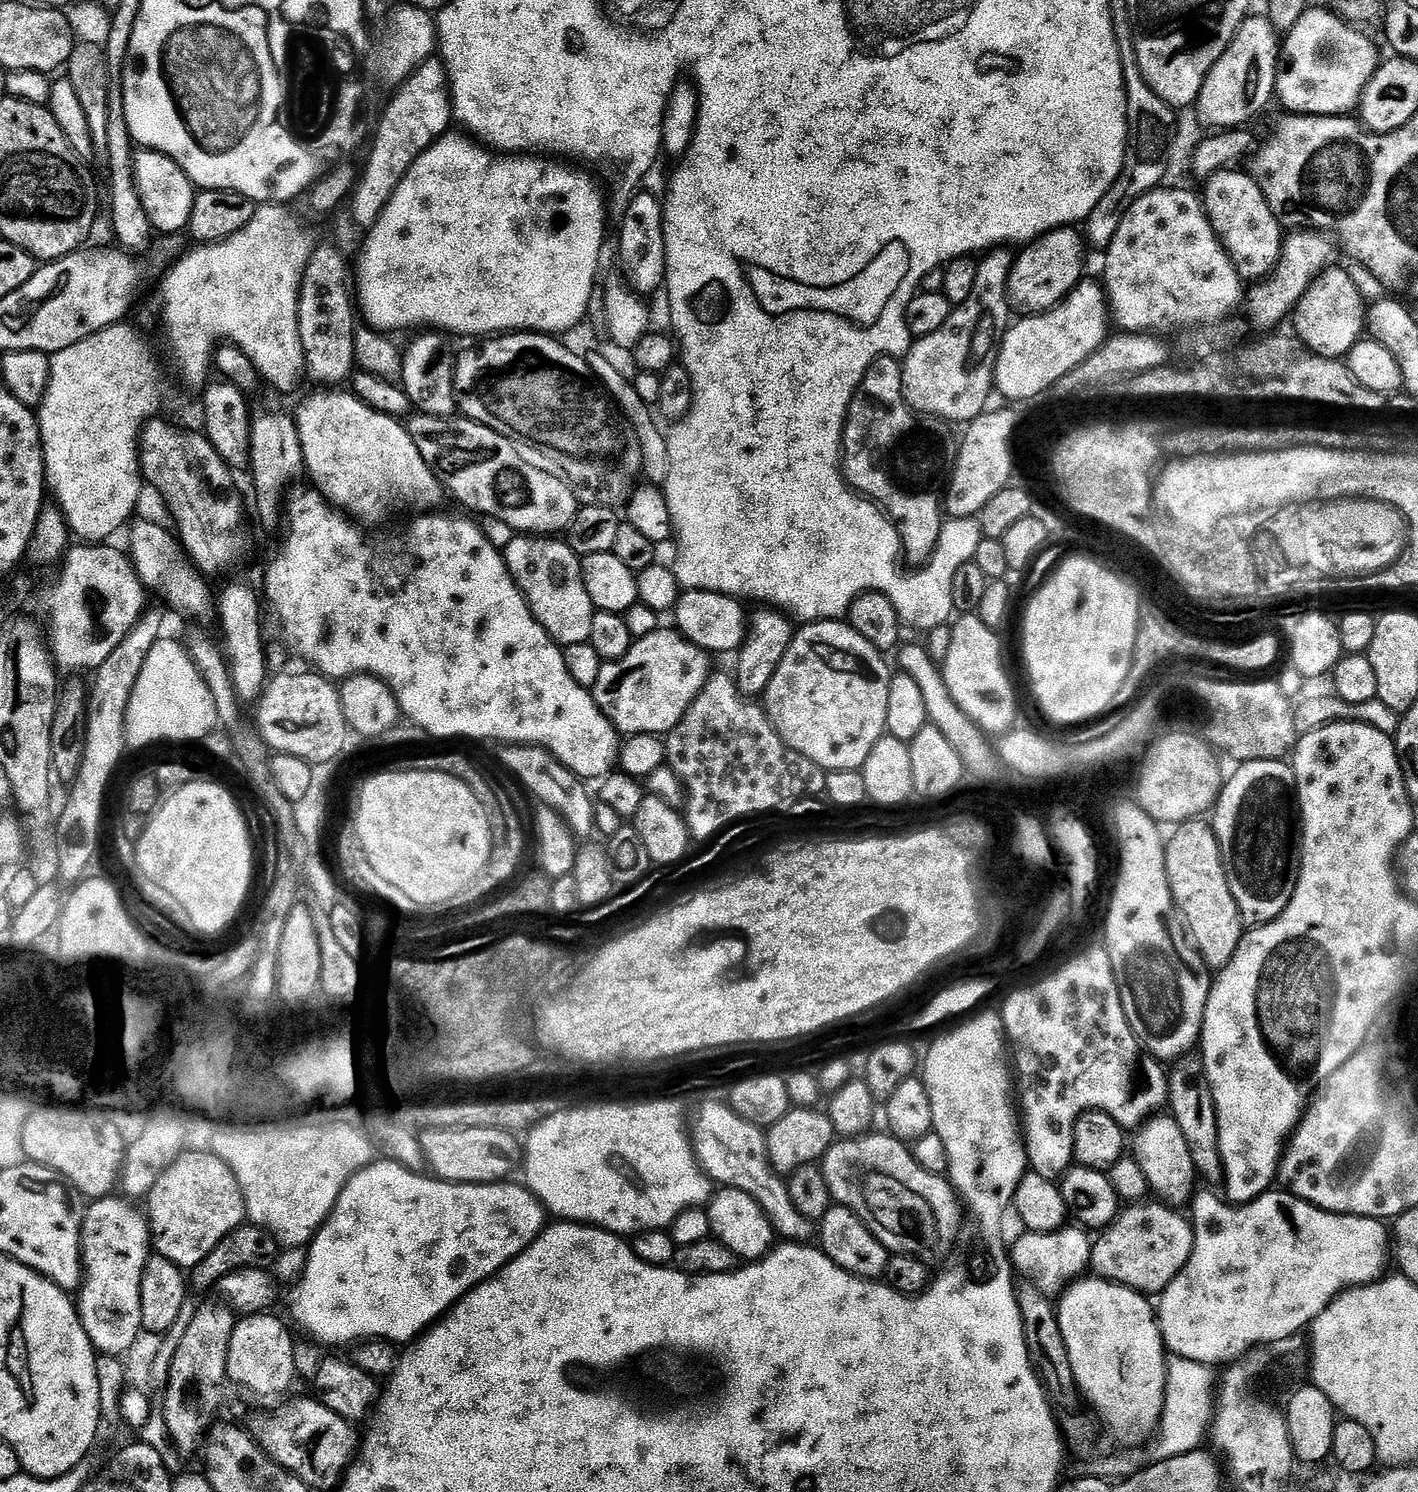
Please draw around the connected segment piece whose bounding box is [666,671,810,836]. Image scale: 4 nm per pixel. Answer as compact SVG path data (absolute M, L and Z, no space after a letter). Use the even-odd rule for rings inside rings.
M719 672L709 679L679 726L666 736L666 764L686 785L687 815L697 836L707 836L725 822L747 821L746 814L760 808L766 809L768 814L775 814L779 808L788 808L795 800L802 799L808 788L808 759L788 747L759 703L746 702L729 673L727 676Z

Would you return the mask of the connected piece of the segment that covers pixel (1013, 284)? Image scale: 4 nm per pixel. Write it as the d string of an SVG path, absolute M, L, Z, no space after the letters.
M1075 227L1054 228L1031 241L1024 250L1021 256L1015 257L1012 265L1012 273L1008 279L1008 303L1015 311L1017 308L1020 314L1034 316L1061 304L1076 285L1081 283L1085 275L1086 240Z

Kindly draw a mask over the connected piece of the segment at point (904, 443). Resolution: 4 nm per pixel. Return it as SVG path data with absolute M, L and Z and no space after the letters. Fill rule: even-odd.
M879 356L877 360L870 366L870 370L864 376L863 382L860 383L859 390L854 394L852 405L848 408L848 418L844 421L844 442L842 445L842 471L851 487L855 489L859 495L875 502L893 521L898 522L898 531L900 533L900 543L902 552L905 557L909 556L916 564L924 564L928 559L933 559L934 553L937 551L940 542L940 530L942 527L942 519L940 520L940 512L942 516L942 496L940 500L940 479L945 479L946 472L940 467L944 464L944 448L940 444L936 444L932 448L932 452L928 452L928 440L924 436L920 436L920 428L916 425L917 417L914 415L908 403L904 401L904 392L902 391L902 374L900 373L902 364L895 356Z

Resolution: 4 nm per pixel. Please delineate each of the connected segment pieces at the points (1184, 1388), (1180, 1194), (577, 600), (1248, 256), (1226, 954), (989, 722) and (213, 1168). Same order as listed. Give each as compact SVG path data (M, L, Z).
M1171 1357L1168 1365L1167 1394L1164 1400L1164 1414L1158 1432L1160 1442L1155 1457L1167 1460L1199 1449L1207 1437L1216 1413L1216 1391L1214 1392L1213 1369L1209 1365L1192 1360Z
M1153 1117L1136 1135L1134 1158L1143 1171L1143 1177L1149 1187L1158 1192L1157 1196L1169 1207L1182 1208L1189 1202L1195 1188L1198 1173L1193 1164L1189 1144L1185 1140L1175 1117Z
M536 534L513 537L508 545L503 545L502 555L534 618L561 646L587 644L594 609L584 585L581 557L560 538L541 538Z
M1221 170L1203 181L1202 205L1217 239L1236 266L1241 281L1259 282L1272 274L1280 261L1284 236L1258 182L1247 171Z
M1188 820L1173 831L1176 833L1170 836L1166 844L1166 870L1172 896L1185 916L1194 943L1208 955L1209 960L1212 960L1214 970L1219 970L1234 958L1234 954L1240 948L1246 925L1240 918L1234 894L1230 894L1217 829L1211 823L1208 825L1206 820Z
M964 614L959 619L951 625L952 641L948 644L944 664L942 660L946 686L954 702L985 733L1007 733L1016 724L1016 692L1004 669L1004 652L1000 649L1000 640L996 637L997 633L984 625L976 614Z
M189 1150L180 1154L176 1161L157 1176L146 1197L151 1243L159 1255L166 1257L171 1264L177 1264L182 1270L195 1268L198 1262L202 1262L202 1258L206 1258L206 1254L210 1254L210 1250L214 1250L214 1246L218 1246L218 1242L222 1242L222 1238L226 1238L226 1234L230 1234L246 1220L244 1192L230 1166L226 1166L226 1162L222 1162L222 1158L213 1152L196 1151L200 1152Z

